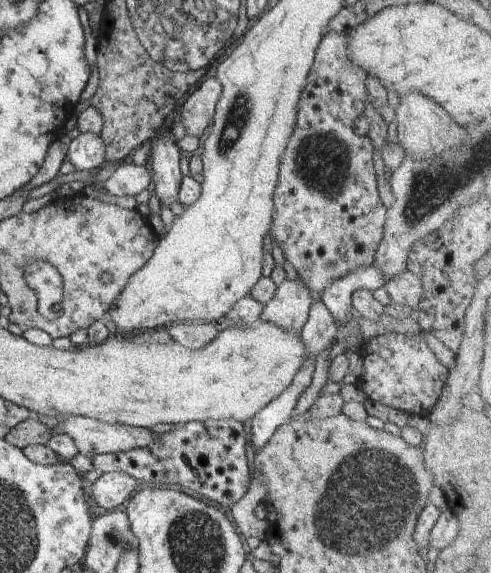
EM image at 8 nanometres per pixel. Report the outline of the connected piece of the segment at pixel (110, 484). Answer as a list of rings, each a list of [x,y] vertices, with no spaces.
[[[125,472],[104,473],[92,485],[93,499],[103,509],[113,509],[125,503],[138,481]]]

